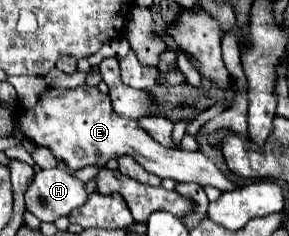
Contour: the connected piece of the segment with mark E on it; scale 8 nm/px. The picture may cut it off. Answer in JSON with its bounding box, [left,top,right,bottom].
[17,85,237,191]

